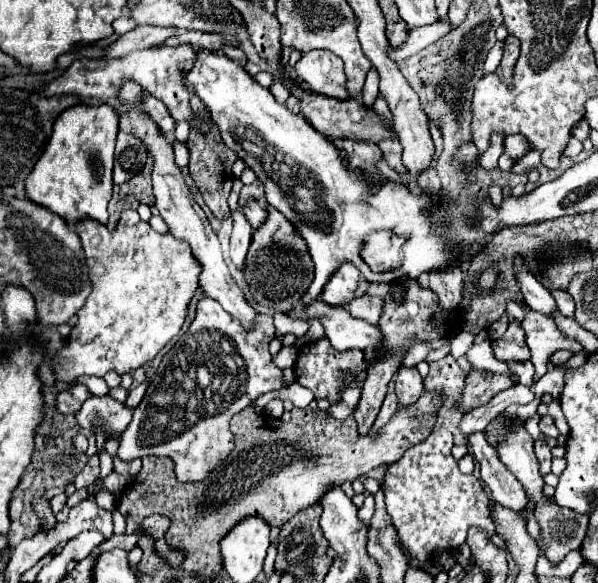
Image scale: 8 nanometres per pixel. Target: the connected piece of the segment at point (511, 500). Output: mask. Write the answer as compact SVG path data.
M473 433L469 437L469 445L473 449L475 459L481 465L481 479L485 481L493 501L507 509L523 509L529 499L521 487L521 483L507 471L507 467L499 461L497 451L487 443L483 433Z

